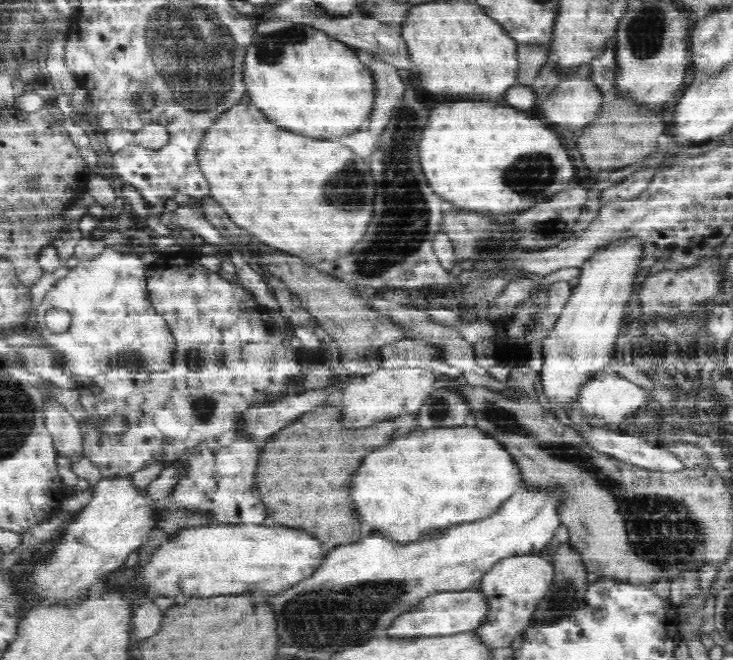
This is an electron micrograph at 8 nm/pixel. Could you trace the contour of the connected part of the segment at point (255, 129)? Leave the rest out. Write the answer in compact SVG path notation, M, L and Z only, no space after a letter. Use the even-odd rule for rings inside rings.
M236 104L226 114L220 114L204 137L199 161L214 200L226 208L232 222L246 228L258 240L310 262L350 254L372 222L376 182L362 156L338 140L314 140L280 128L252 104Z

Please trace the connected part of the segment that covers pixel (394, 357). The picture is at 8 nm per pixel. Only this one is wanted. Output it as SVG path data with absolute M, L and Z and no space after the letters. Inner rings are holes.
M403 336L398 340L388 342L380 350L380 355L382 357L382 368L400 368L400 366L414 368L414 366L419 366L433 370L438 377L449 375L463 380L457 368L438 362L436 356L439 354L432 345L418 342L410 337Z

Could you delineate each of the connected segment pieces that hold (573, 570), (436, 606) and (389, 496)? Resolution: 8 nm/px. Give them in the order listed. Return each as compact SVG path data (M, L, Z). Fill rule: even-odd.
M569 541L562 544L556 543L553 551L549 554L549 559L552 560L555 568L554 582L548 589L546 596L537 604L537 609L532 618L533 621L556 622L556 619L572 614L572 611L576 610L576 607L580 606L580 603L584 600L585 592L590 586L588 570L582 554Z
M479 585L464 590L446 590L423 598L414 608L396 618L396 622L388 628L390 636L440 636L454 634L466 630L477 630L488 618L490 601Z
M452 426L452 428L428 428L394 438L388 446L382 446L368 454L356 472L352 498L358 502L361 519L398 542L412 542L414 534L427 529L444 529L462 522L474 522L496 512L512 494L526 487L521 468L496 438L476 426Z

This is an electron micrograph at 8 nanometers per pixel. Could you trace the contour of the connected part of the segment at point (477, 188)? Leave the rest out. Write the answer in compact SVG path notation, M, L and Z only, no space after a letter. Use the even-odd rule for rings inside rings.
M458 100L438 104L426 124L420 146L420 162L432 188L446 200L464 210L478 212L514 212L532 208L538 202L546 202L554 194L566 190L576 176L574 162L558 134L536 118L528 118L524 110L510 106L496 106L496 102L482 100ZM536 152L536 158L530 154Z

